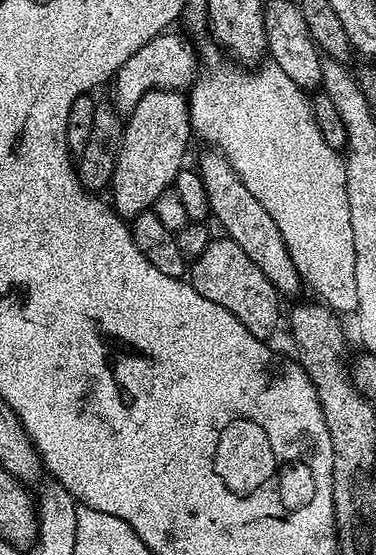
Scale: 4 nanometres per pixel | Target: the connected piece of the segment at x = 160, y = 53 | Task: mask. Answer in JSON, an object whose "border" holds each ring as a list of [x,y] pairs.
{"border":[[[165,31],[159,37],[150,39],[146,47],[138,47],[138,51],[134,51],[134,55],[130,55],[126,63],[122,63],[122,67],[110,82],[110,101],[117,113],[127,115],[138,103],[138,99],[142,99],[142,95],[146,95],[152,89],[184,91],[197,80],[197,77],[197,50],[195,53],[182,38],[175,37],[172,31]]]}

